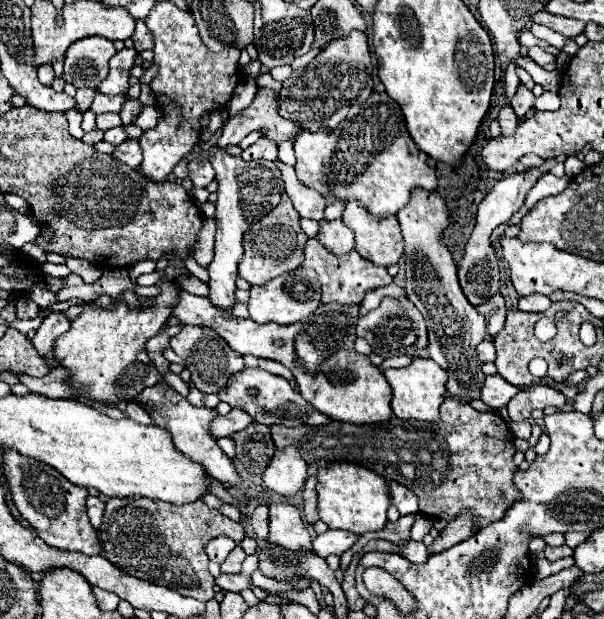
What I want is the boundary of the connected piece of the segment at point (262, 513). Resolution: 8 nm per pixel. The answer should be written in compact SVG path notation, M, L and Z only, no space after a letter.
M258 505L250 517L250 525L256 533L258 539L266 539L268 537L268 507L266 505Z

